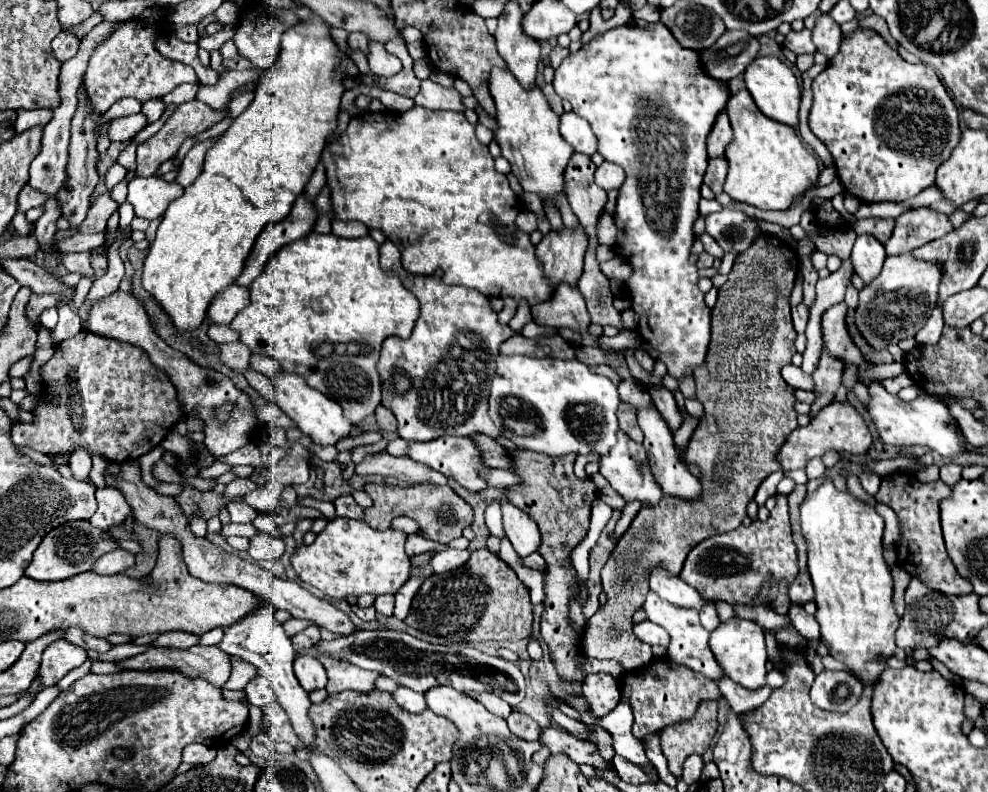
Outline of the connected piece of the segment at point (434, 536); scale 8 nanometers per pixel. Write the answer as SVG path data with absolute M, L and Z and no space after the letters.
M368 483L364 491L374 499L374 505L364 511L364 521L374 529L388 529L390 521L398 515L412 517L420 523L422 535L432 541L450 543L452 539L462 537L462 529L472 523L472 507L454 493L448 485L414 485L414 487L390 487L390 485L376 485Z

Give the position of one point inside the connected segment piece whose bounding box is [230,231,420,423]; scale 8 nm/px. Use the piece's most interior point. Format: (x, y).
(322, 301)

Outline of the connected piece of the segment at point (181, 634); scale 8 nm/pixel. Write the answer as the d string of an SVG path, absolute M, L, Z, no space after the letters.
M168 631L168 633L158 635L158 639L154 641L154 645L188 649L188 647L192 647L192 645L198 645L198 641L200 641L200 637L194 635L194 633L186 633L186 631Z

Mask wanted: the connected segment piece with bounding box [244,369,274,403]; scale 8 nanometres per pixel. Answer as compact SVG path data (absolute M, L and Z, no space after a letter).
M246 369L244 371L244 377L248 379L248 383L258 391L258 393L262 393L270 403L272 403L272 399L274 399L274 391L272 391L272 383L270 383L270 379L266 377L266 375L262 375L262 373L258 373L258 371L254 371L254 369Z

